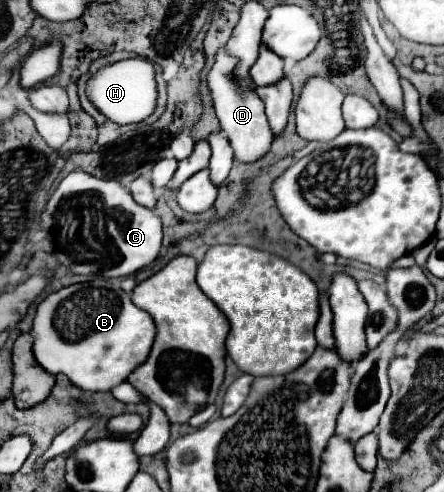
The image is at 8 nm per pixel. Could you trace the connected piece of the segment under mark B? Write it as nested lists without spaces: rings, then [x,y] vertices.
[[[95,278],[91,282],[71,284],[57,292],[47,294],[39,304],[33,318],[31,334],[35,338],[33,354],[35,360],[51,374],[65,374],[73,384],[77,384],[81,390],[99,392],[99,390],[111,390],[113,386],[127,380],[133,368],[137,368],[147,356],[155,340],[155,324],[153,318],[137,308],[129,294],[119,288],[117,280],[105,280]]]

